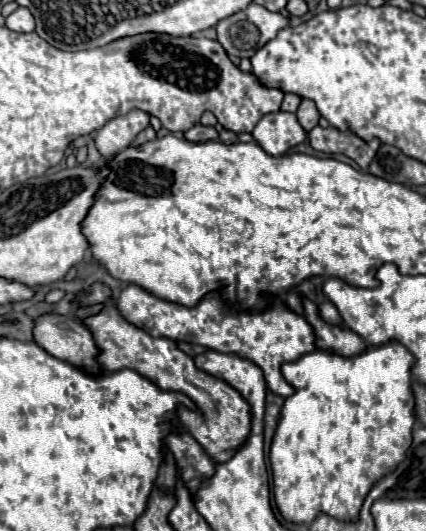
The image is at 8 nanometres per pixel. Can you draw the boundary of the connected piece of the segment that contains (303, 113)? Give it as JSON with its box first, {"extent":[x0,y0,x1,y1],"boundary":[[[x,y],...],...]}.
{"extent":[296,98,320,132],"boundary":[[[306,98],[302,100],[296,116],[298,116],[300,126],[302,126],[306,132],[310,132],[314,126],[318,126],[318,120],[320,120],[320,112],[318,112],[316,104],[312,104],[312,100],[306,100]]]}

